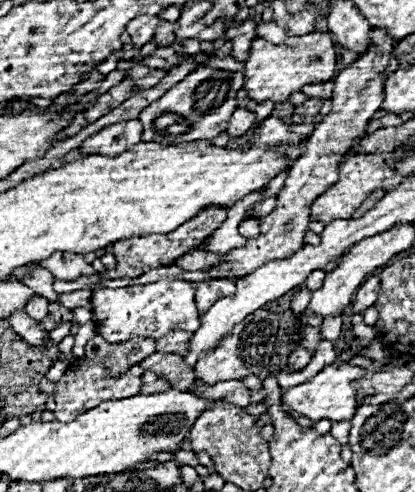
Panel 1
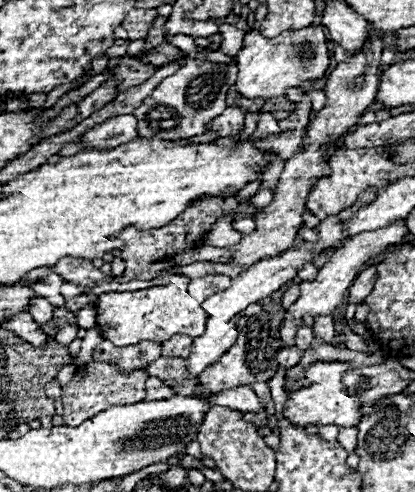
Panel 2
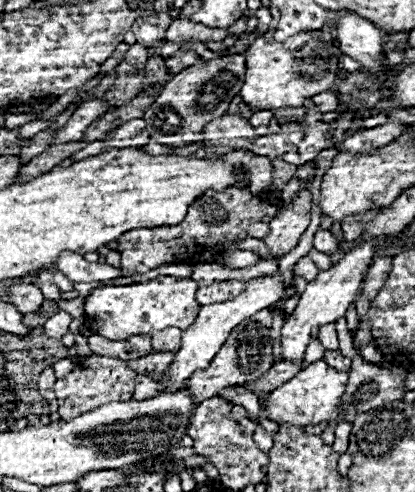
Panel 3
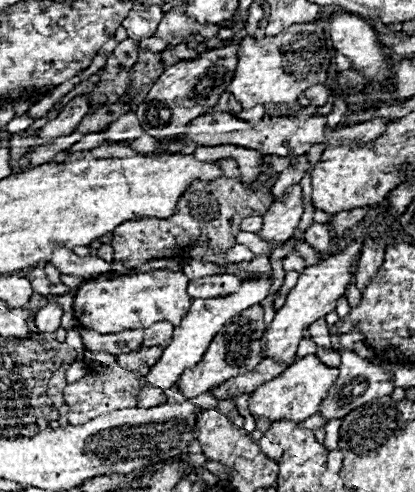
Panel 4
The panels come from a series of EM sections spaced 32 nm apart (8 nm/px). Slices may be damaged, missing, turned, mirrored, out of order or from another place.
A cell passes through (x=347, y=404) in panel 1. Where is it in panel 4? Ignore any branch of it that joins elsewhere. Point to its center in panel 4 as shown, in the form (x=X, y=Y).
(x=296, y=395)

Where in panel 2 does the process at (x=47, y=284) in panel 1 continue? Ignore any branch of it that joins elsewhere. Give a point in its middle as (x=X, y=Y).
(x=50, y=286)

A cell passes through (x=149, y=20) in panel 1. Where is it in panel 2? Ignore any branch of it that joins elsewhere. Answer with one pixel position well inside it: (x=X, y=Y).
(x=137, y=23)

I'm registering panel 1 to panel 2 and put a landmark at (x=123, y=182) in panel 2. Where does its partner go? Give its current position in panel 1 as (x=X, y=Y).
(x=130, y=187)

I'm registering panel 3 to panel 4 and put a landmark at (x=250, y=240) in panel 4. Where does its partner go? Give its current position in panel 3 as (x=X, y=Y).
(x=259, y=245)

